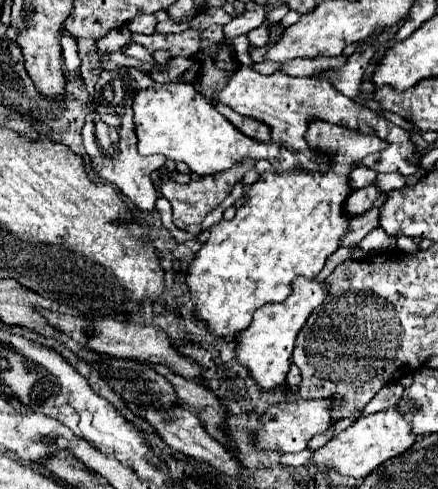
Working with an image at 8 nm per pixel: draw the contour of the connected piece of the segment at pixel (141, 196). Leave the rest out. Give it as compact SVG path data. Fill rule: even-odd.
M120 67L114 71L102 71L100 79L94 87L94 101L92 101L92 111L88 111L86 115L86 123L82 129L82 139L84 139L84 147L86 153L92 159L94 165L94 173L104 179L106 183L116 185L136 207L140 207L142 211L152 211L154 203L158 199L158 193L150 181L150 173L164 166L166 158L161 155L142 156L138 155L138 137L134 131L134 113L132 113L132 99L140 89L146 89L154 85L152 77L146 75L144 71L138 69L130 69L130 67ZM104 123L110 129L110 145L102 147L96 135L96 125Z

